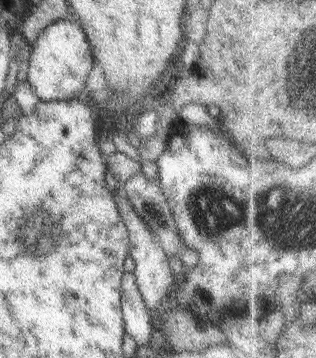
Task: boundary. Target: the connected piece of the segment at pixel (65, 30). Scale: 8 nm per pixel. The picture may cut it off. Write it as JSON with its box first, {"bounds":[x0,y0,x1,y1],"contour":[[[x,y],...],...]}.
{"bounds":[26,19,94,101],"contour":[[[58,19],[46,26],[33,42],[33,48],[29,56],[26,81],[31,84],[33,93],[41,101],[69,101],[84,96],[94,58],[91,42],[76,19]]]}

